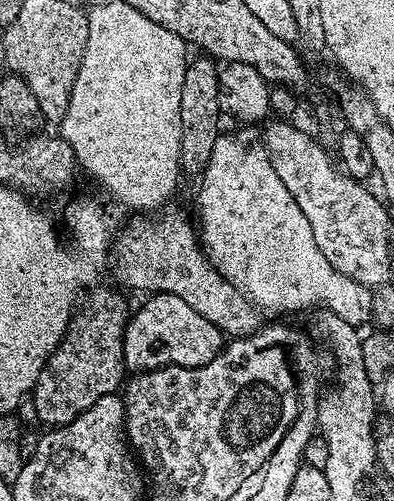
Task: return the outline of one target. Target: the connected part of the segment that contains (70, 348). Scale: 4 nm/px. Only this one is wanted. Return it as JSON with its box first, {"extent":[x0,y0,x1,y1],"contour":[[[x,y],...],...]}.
{"extent":[33,286,129,428],"contour":[[[96,286],[86,296],[87,304],[85,299],[72,315],[62,341],[39,370],[33,398],[39,423],[44,428],[64,427],[85,413],[89,405],[101,401],[101,397],[116,394],[124,382],[123,338],[129,320],[129,307],[127,311],[126,301],[117,292],[103,286]]]}

